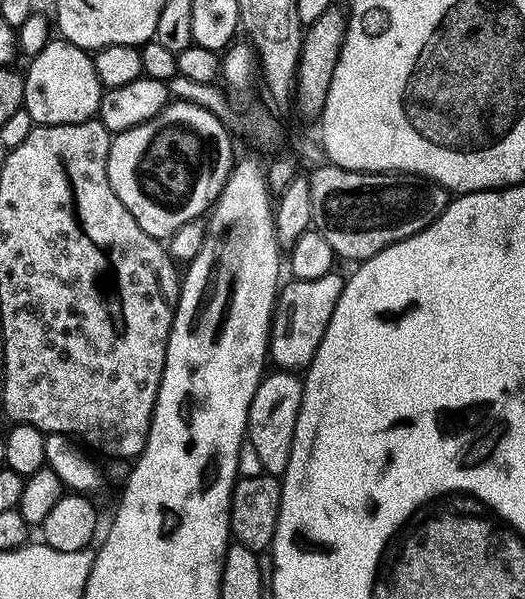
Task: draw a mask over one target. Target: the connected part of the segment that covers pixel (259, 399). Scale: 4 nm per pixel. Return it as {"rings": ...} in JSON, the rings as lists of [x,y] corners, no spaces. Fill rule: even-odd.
{"rings":[[[273,370],[261,377],[255,398],[251,398],[245,431],[248,447],[253,447],[262,473],[278,478],[285,475],[287,462],[291,462],[291,442],[295,438],[295,422],[302,402],[303,380],[298,373]]]}

